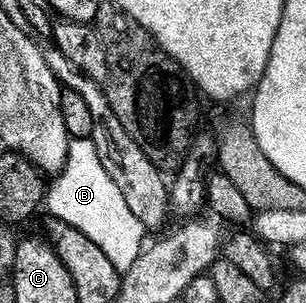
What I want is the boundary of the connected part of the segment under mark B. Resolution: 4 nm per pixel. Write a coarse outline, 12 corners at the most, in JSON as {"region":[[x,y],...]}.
{"region":[[91,138],[70,141],[46,209],[122,274],[147,228]]}

